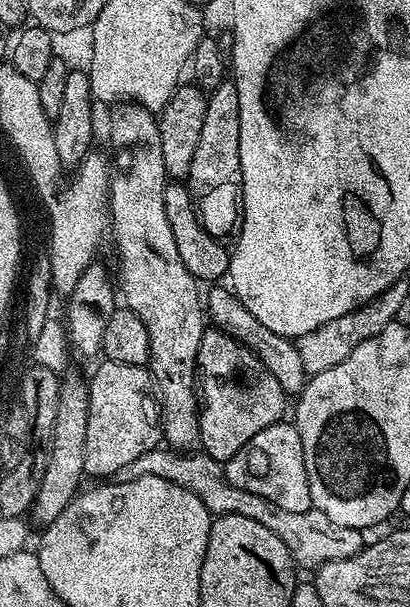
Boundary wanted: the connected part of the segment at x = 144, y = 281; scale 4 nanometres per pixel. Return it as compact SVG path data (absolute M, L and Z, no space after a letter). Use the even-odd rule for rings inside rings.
M121 105L114 111L117 112L109 123L110 137L121 147L133 147L129 172L118 179L116 176L109 185L111 239L117 242L117 259L121 262L119 295L123 303L125 298L124 306L134 311L147 329L147 370L159 400L159 426L164 442L174 451L189 453L201 441L197 354L207 330L203 295L197 292L198 280L187 273L171 225L167 225L167 209L163 205L167 176L163 148L159 146L158 116L140 105Z

